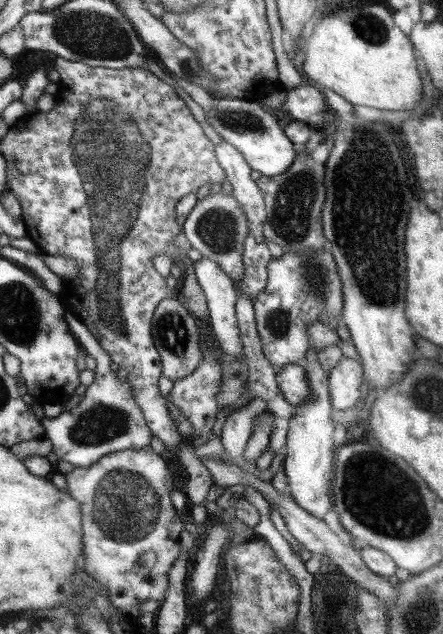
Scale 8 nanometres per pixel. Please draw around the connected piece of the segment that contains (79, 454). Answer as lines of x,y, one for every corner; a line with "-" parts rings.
69,311
65,314
65,321
69,325
73,335
81,345
82,349
94,360
97,360
97,367
95,367
95,381
89,385
83,400
77,406
69,406
59,417
49,419
41,416
41,424
45,431
45,439
51,440
51,449
57,455
59,460
67,461
75,467
91,467
93,463
97,463
101,457
107,454
123,451
128,449
141,450
141,448
151,447
152,432
149,430
145,422
141,407
134,401
132,395
132,388
128,383
128,378
121,382
117,378
116,373
111,371
112,361
107,354
107,351
101,347
101,344
94,335
87,329
87,326
81,322
73,312

